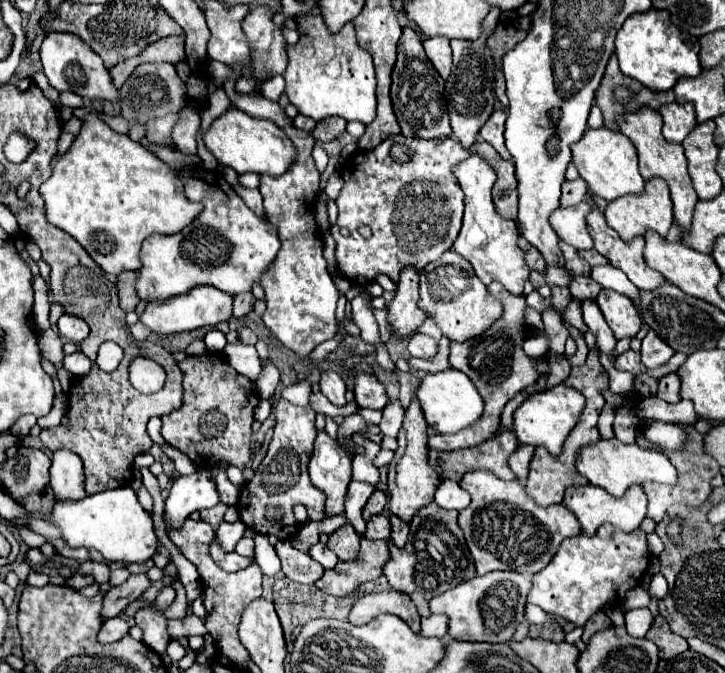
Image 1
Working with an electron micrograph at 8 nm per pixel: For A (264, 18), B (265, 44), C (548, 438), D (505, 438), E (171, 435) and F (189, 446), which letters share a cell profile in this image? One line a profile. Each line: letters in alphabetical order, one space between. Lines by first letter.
A B
C
D
E F

